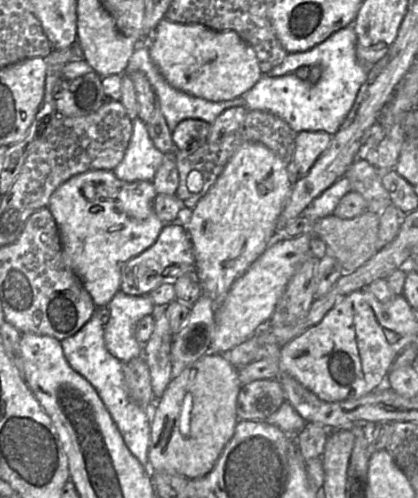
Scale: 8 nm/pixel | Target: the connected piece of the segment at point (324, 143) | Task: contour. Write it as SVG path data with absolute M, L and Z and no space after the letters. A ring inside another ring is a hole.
M301 131L296 137L293 163L300 175L307 174L331 143L333 135L325 131Z

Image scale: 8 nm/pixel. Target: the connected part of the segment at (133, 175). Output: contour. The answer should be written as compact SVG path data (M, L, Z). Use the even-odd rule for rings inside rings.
M137 117L132 124L133 132L124 157L112 172L125 182L153 181L164 154L155 147L144 121Z

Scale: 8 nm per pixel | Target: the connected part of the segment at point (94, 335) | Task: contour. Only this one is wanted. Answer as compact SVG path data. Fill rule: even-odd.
M99 307L76 334L60 341L63 353L69 365L94 387L117 426L126 447L146 471L151 429L150 405L142 407L130 398L124 380L123 363L105 346L104 325L98 316L98 309Z

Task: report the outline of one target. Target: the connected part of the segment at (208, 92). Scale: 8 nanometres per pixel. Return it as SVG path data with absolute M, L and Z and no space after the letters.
M164 18L148 37L150 57L167 82L199 98L214 102L235 99L263 75L255 50L235 31L216 31L200 23L175 23Z

